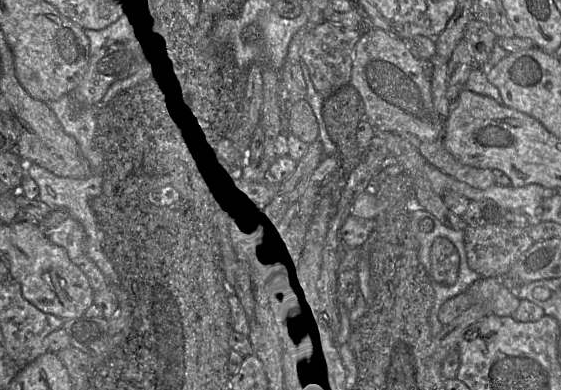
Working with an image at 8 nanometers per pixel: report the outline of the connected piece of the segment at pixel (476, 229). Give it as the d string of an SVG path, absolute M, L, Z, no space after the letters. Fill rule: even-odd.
M499 223L484 226L468 226L464 230L464 246L467 263L482 278L505 277L515 262L533 245L526 230L504 227Z

